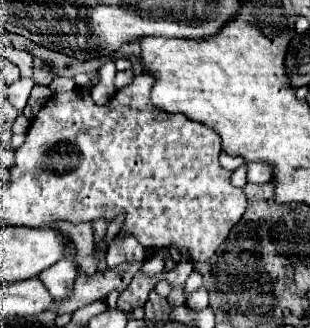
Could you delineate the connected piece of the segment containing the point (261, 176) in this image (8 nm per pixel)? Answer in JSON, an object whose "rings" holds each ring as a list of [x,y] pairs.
{"rings":[[[264,162],[248,164],[248,182],[262,184],[262,182],[270,182],[272,178],[274,178],[274,174],[270,174],[270,166],[266,166]]]}

